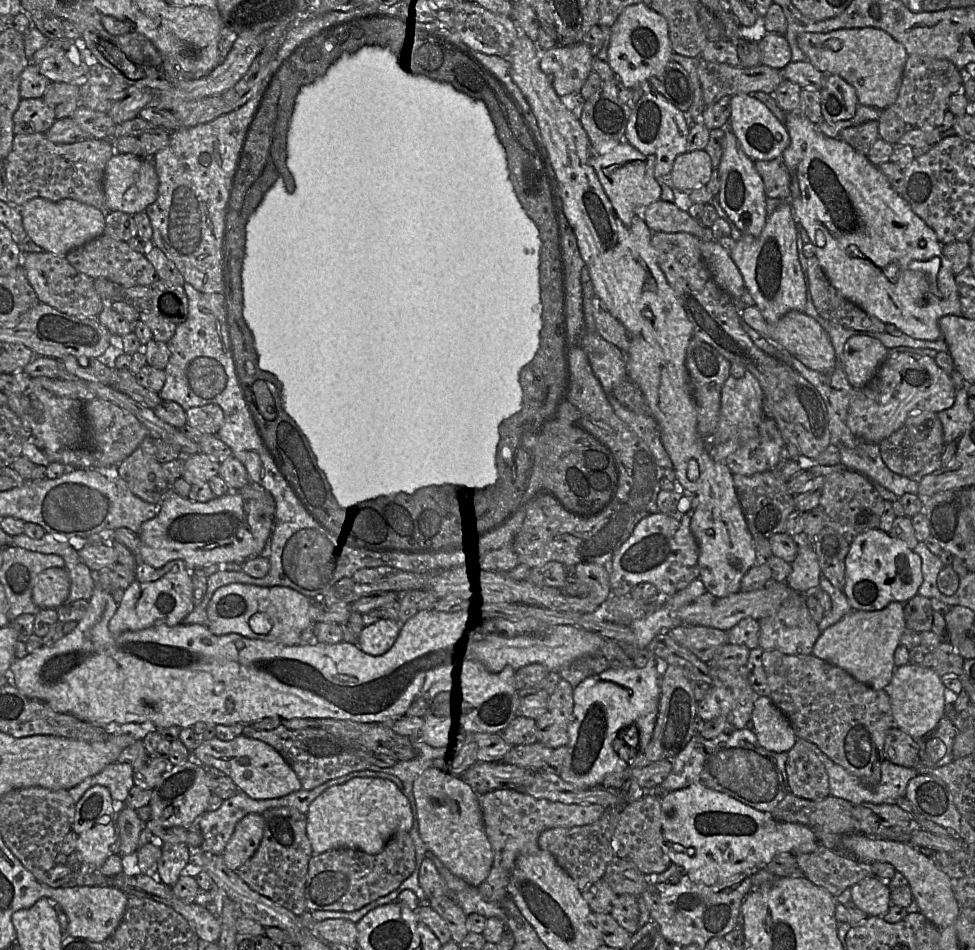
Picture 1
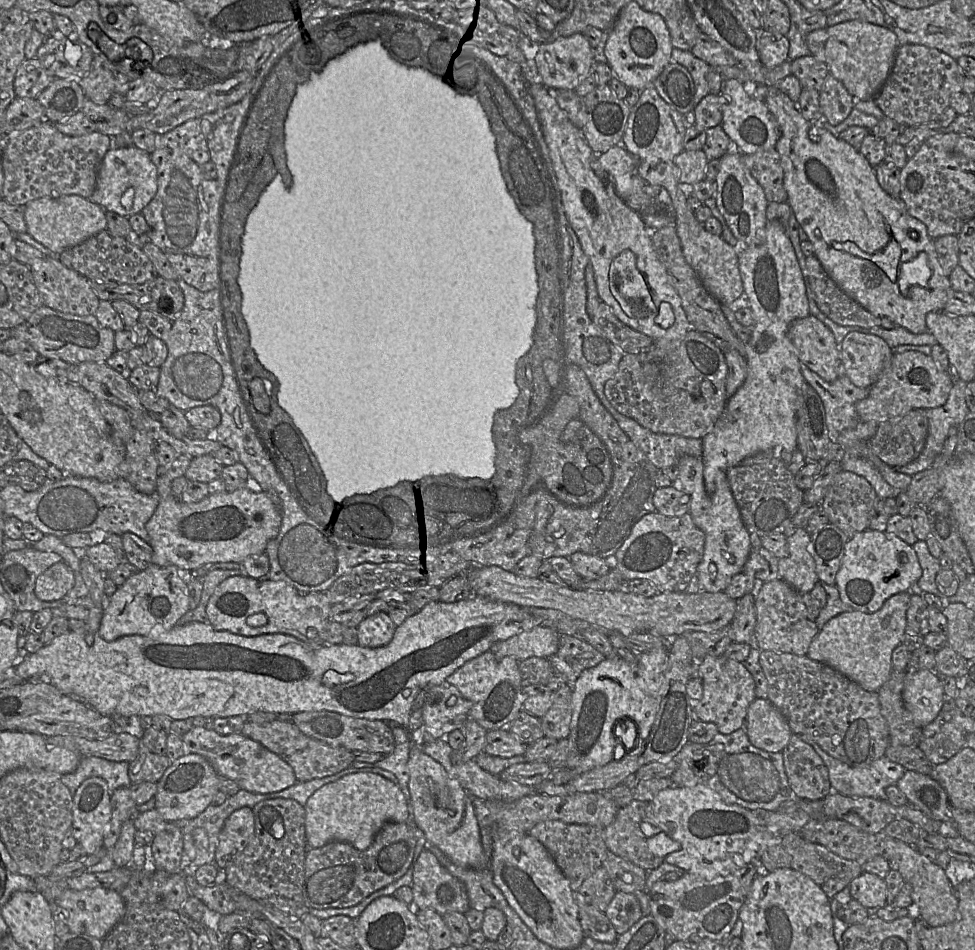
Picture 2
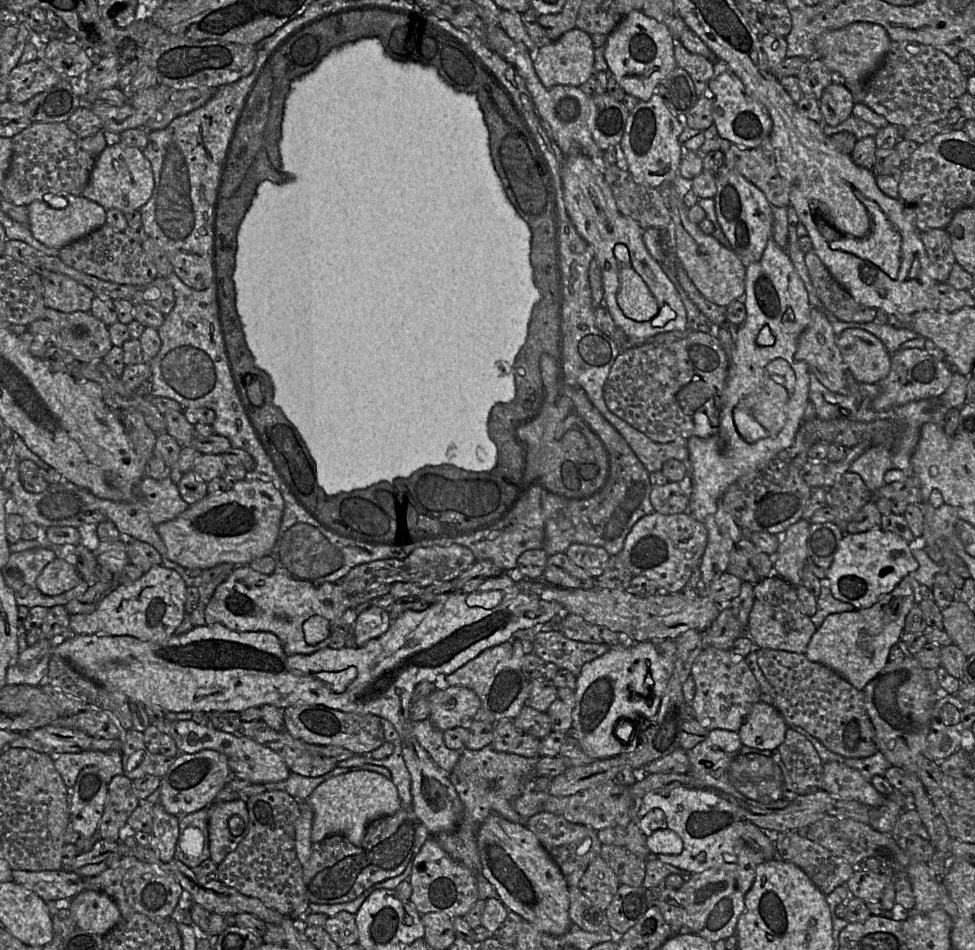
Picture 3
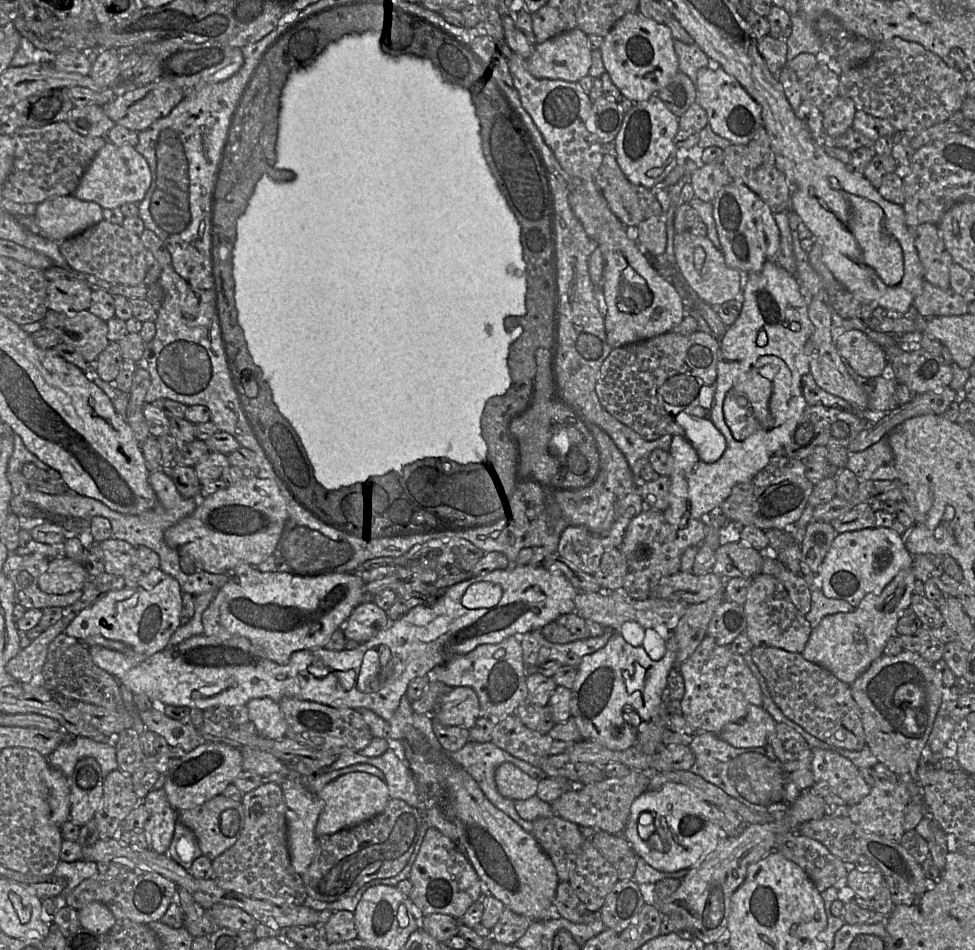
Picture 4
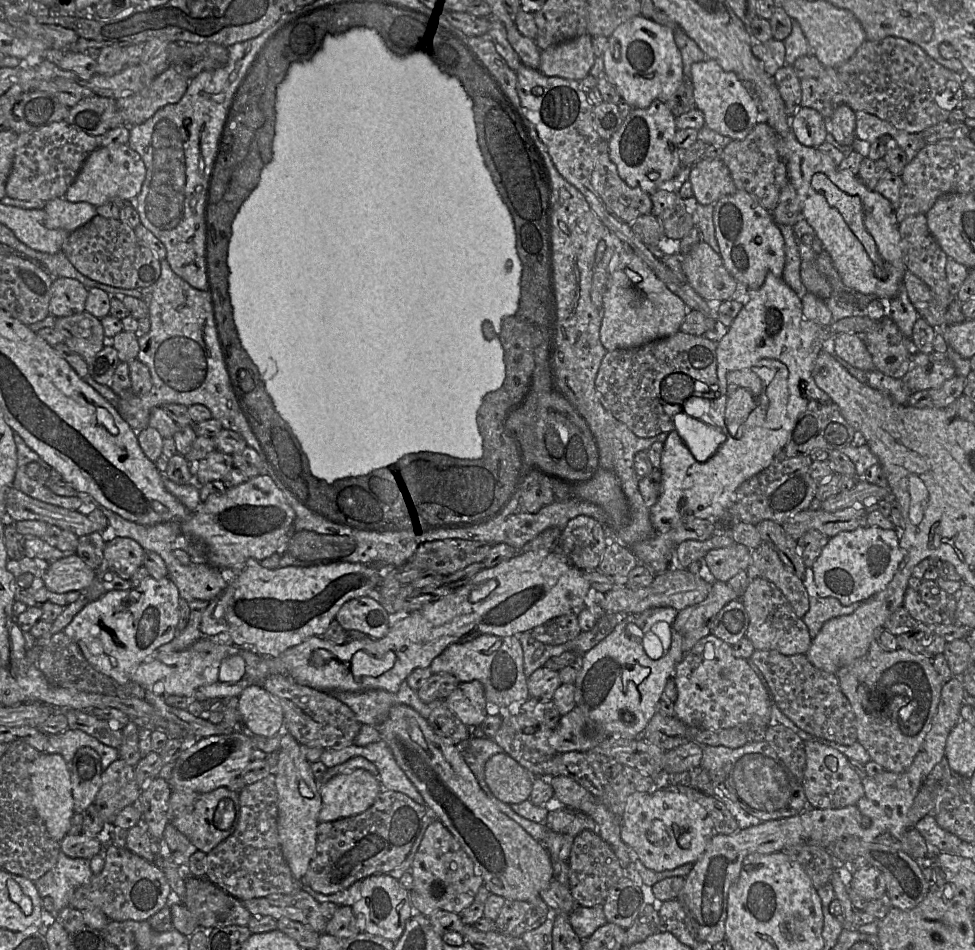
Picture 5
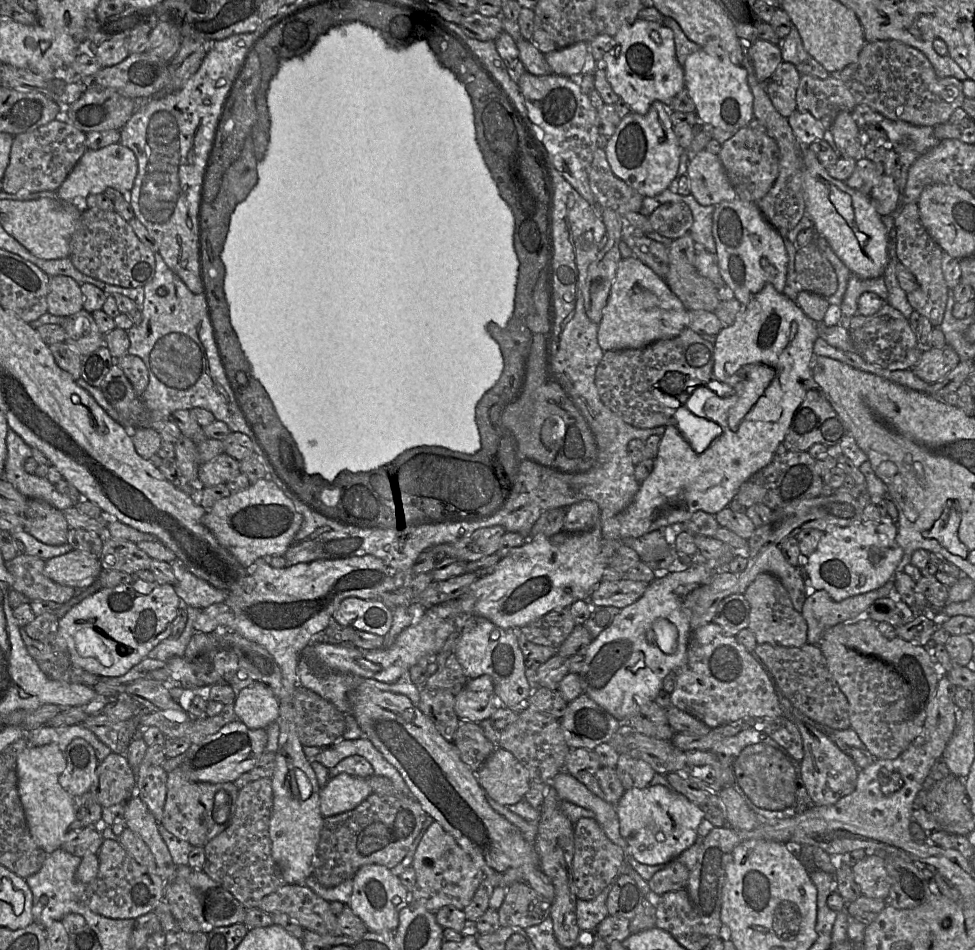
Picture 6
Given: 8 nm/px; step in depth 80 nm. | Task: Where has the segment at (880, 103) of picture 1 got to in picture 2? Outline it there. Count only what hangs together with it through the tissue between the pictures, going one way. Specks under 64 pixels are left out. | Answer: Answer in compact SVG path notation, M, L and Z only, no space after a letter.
M851 20L808 34L807 46L812 56L823 62L829 73L841 81L858 100L870 100L888 78L899 45L897 36L886 27L862 20Z

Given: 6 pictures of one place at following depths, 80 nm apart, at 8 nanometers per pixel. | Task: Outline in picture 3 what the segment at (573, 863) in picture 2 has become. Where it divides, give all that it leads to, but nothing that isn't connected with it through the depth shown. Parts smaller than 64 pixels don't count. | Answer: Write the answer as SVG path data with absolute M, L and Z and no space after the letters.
M540 811L530 817L525 826L534 833L558 865L569 887L577 887L589 864L601 855L602 843L598 839L597 831L588 826L571 823L562 816Z

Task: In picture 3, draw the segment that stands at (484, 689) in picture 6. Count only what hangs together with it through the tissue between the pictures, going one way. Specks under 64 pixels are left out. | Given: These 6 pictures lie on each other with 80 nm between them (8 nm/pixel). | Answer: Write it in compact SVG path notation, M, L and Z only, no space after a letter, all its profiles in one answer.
M462 686L436 689L429 696L429 700L429 718L442 732L456 727L469 729L481 706L476 693Z

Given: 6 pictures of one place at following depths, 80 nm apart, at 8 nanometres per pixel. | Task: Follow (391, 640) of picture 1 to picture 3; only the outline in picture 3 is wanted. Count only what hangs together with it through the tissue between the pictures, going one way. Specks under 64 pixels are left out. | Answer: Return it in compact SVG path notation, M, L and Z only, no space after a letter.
M370 606L360 612L354 621L357 646L363 646L368 641L383 635L391 623L389 612L378 606Z

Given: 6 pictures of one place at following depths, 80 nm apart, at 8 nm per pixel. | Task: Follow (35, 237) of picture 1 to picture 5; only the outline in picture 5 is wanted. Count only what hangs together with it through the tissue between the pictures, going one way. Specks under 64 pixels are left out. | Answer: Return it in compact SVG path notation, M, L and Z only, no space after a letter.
M56 198L46 202L45 226L50 229L62 229L74 232L97 215L96 207L87 202L69 202Z

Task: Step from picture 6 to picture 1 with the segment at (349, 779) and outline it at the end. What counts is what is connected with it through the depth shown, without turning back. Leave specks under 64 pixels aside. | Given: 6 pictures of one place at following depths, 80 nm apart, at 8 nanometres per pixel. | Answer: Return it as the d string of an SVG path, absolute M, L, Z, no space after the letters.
M353 777L347 782L327 788L316 797L307 812L306 833L313 854L339 849L359 849L367 854L380 853L387 841L397 832L409 832L412 828L412 813L408 798L393 782L381 777Z

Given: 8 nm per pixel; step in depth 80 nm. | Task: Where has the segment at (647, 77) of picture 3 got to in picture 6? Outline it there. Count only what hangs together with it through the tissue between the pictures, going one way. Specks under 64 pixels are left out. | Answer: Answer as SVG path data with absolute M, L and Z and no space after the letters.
M638 19L622 27L613 38L615 46L603 57L606 78L613 91L629 105L631 112L645 115L656 100L669 104L685 87L683 67L676 57L671 29L663 24Z

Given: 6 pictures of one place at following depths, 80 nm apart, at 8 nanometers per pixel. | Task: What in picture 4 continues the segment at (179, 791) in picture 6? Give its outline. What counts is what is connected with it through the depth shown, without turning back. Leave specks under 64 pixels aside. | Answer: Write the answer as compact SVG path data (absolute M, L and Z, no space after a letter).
M220 794L197 807L179 811L178 821L195 834L201 852L214 860L238 840L244 825L244 809L240 800Z

